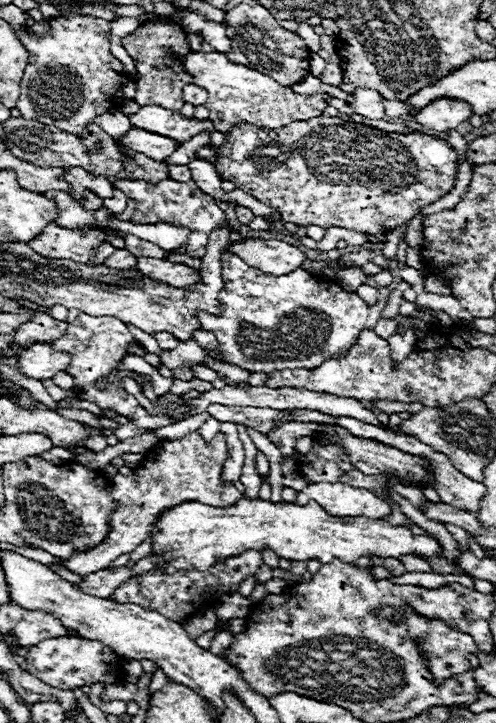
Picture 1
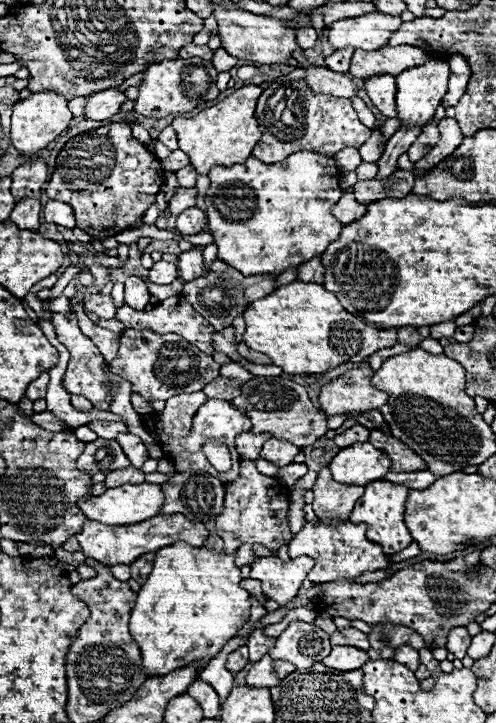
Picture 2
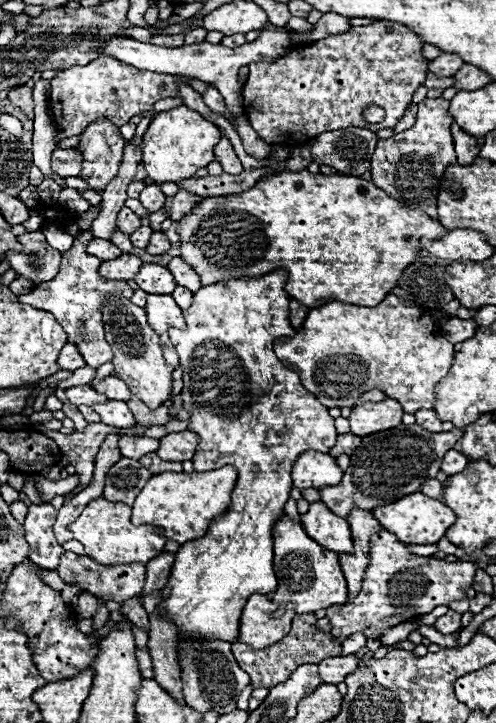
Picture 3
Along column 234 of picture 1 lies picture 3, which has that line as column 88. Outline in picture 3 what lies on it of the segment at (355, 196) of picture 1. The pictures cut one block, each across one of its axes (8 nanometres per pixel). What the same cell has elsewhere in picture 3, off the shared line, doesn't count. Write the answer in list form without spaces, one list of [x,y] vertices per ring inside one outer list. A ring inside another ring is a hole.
[[[100,118],[92,122],[82,134],[78,150],[82,152],[80,178],[90,184],[92,190],[102,192],[106,184],[116,176],[124,150],[124,138],[112,122]]]

